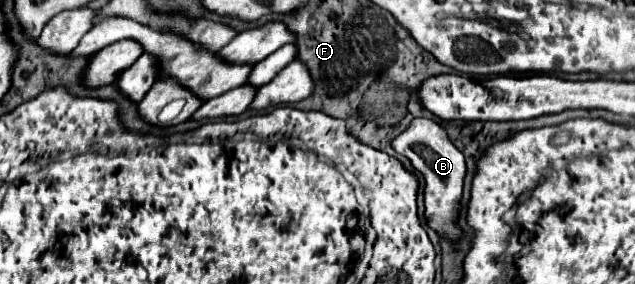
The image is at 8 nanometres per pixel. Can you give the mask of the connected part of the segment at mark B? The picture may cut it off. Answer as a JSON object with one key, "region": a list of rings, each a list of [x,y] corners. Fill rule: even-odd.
{"region":[[[412,119],[410,125],[392,141],[392,149],[410,159],[414,171],[424,177],[424,205],[426,205],[426,219],[428,225],[444,235],[446,239],[458,239],[458,211],[460,211],[460,197],[462,197],[462,183],[464,183],[464,155],[452,145],[446,131],[432,119]]]}

